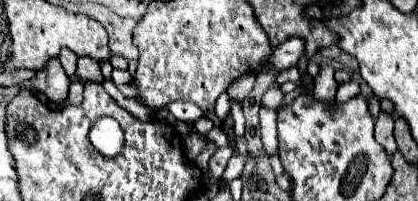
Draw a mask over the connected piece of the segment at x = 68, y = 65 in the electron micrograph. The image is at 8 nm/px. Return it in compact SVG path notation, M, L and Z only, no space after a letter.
M63 49L61 55L59 55L59 61L61 61L65 73L69 77L75 77L75 73L77 73L77 55L73 51L69 51L69 49Z

